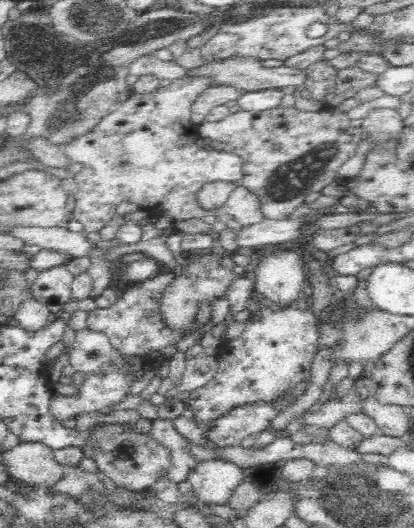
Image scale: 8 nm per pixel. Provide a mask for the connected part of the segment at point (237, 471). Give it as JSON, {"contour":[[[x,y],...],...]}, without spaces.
{"contour":[[[211,457],[197,459],[187,473],[187,479],[192,483],[202,504],[215,502],[223,504],[229,493],[242,477],[243,470],[233,462]]]}

